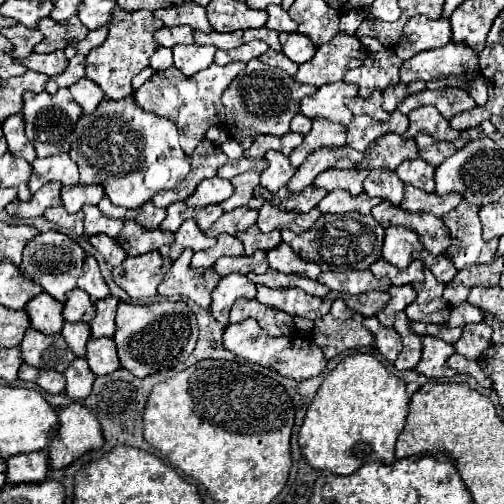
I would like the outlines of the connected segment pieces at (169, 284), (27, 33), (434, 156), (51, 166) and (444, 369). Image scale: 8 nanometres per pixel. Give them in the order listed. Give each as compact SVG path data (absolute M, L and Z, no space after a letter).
M183 250L179 260L173 262L171 270L159 284L159 294L169 300L187 298L195 304L209 308L211 306L211 292L215 290L221 276L215 272L215 268L191 268L193 250Z
M15 24L11 28L5 28L1 34L11 42L13 56L17 56L17 58L29 56L33 52L33 46L43 40L43 34L39 30L31 30L23 24Z
M481 128L465 130L465 132L459 134L459 138L451 140L451 142L447 142L447 140L437 140L437 138L429 136L427 132L419 132L419 134L415 136L417 148L419 148L419 156L421 156L423 160L427 160L427 162L439 166L443 160L447 160L447 158L453 156L459 148L463 148L469 140L479 138L479 136L485 134L483 130L481 130L481 132L479 132L479 130L481 130Z
M53 154L47 158L35 158L33 162L33 174L29 180L29 190L37 192L47 182L61 182L63 186L75 186L79 184L79 172L77 164L69 158L69 154Z
M421 336L423 342L423 356L417 364L417 372L425 374L427 378L451 378L457 372L447 366L447 358L455 352L455 348L439 338Z

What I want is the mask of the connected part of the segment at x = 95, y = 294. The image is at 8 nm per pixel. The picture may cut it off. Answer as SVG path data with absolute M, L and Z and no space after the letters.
M87 256L85 258L85 264L83 264L83 272L79 276L79 288L85 290L91 300L101 300L101 298L107 298L109 296L109 286L105 284L101 272L99 272L99 264L93 256Z

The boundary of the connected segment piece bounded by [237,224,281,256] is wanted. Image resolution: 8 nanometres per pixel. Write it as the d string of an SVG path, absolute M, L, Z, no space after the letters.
M255 224L243 232L237 234L237 238L245 244L245 256L251 256L255 250L271 250L275 246L281 244L281 232L273 230L273 232L261 232Z

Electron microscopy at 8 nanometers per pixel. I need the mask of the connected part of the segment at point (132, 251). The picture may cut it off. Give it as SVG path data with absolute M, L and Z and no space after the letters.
M125 220L121 236L117 238L127 256L141 256L153 250L159 250L165 244L173 242L173 234L167 230L149 230L139 226L135 220Z

